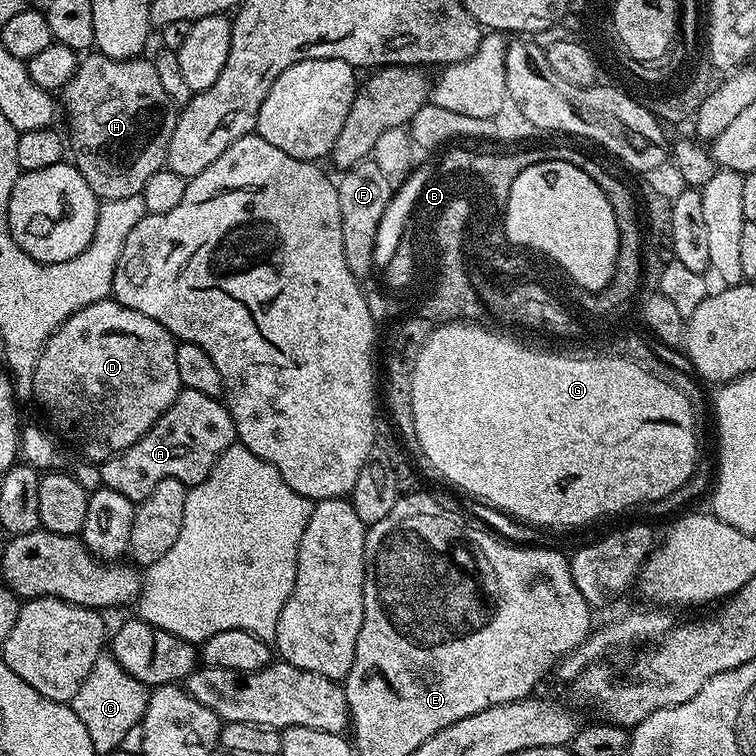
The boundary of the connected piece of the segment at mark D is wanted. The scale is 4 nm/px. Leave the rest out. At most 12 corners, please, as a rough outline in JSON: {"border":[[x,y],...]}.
{"border":[[111,298],[44,343],[32,396],[85,461],[180,393],[177,341]]}

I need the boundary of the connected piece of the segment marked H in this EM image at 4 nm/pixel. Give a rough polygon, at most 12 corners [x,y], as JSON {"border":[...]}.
{"border":[[85,55],[62,112],[97,200],[138,196],[177,117],[151,59]]}

